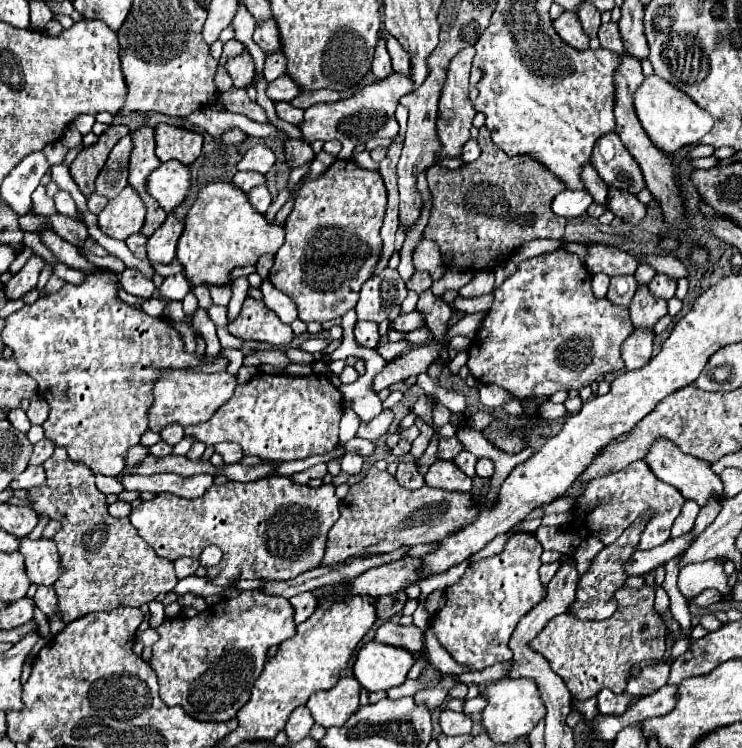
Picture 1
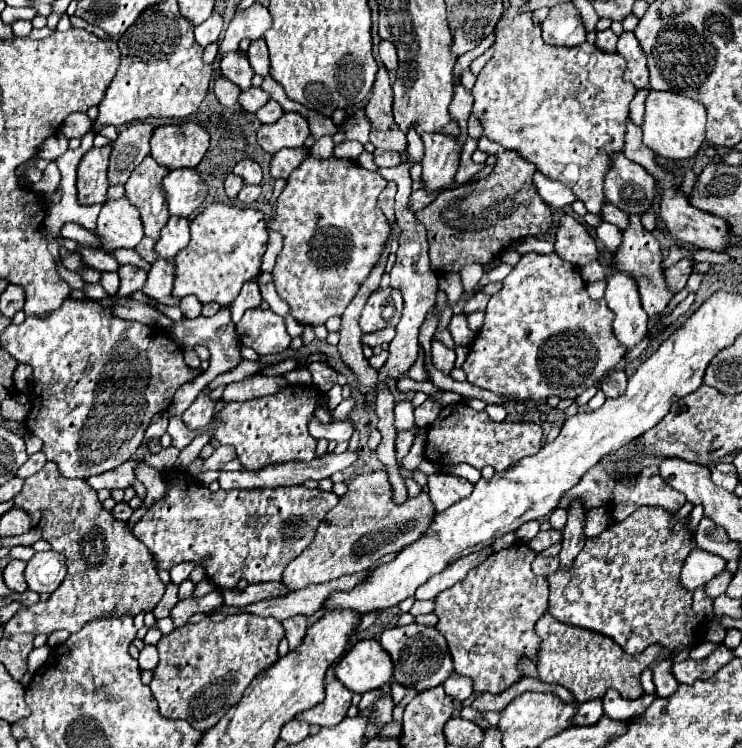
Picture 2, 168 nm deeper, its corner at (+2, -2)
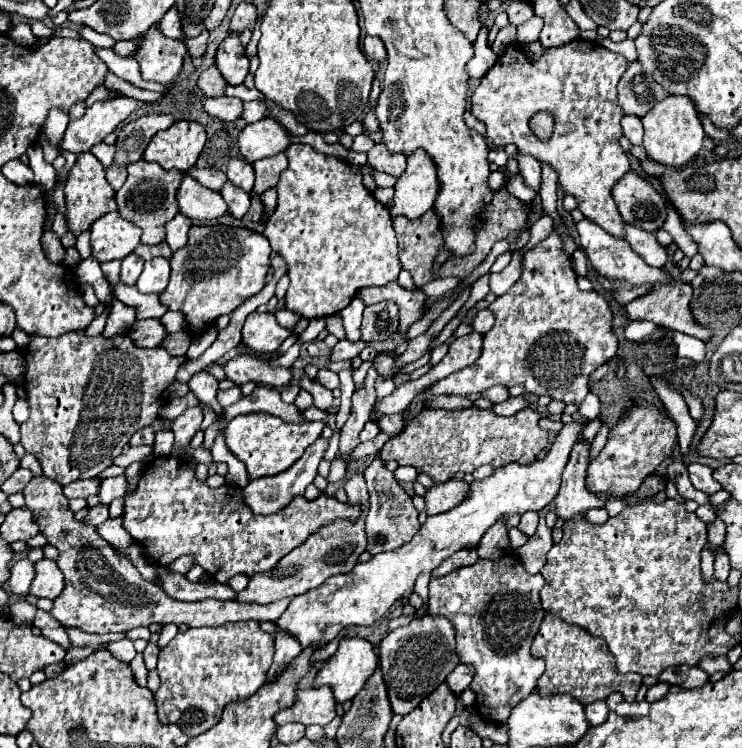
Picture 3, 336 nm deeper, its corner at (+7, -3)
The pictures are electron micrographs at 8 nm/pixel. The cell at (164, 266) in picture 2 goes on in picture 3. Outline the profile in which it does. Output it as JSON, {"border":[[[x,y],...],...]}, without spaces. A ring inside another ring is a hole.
{"border":[[[156,257],[144,263],[144,271],[140,273],[136,287],[140,293],[162,293],[168,285],[170,277],[170,261],[164,257]]]}

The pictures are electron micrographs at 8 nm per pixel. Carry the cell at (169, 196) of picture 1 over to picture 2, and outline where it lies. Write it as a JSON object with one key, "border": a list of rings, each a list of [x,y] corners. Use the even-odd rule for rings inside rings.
{"border":[[[193,168],[169,170],[161,186],[171,216],[189,216],[207,196],[207,184]]]}

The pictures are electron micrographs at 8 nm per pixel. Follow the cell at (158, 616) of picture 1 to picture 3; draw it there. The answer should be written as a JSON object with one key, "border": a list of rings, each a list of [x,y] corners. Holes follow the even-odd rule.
{"border":[[[148,643],[146,651],[144,651],[144,663],[146,663],[146,669],[148,669],[148,671],[156,669],[156,659],[158,659],[158,653],[160,653],[158,645],[152,645],[152,643]]]}

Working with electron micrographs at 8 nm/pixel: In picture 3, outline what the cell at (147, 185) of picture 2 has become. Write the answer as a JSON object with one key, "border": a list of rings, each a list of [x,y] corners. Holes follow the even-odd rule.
{"border":[[[136,161],[136,163],[128,165],[128,179],[116,191],[116,203],[118,203],[118,213],[126,221],[130,221],[142,229],[142,243],[158,245],[164,241],[164,225],[174,215],[180,213],[176,193],[178,193],[182,177],[184,175],[180,175],[180,171],[176,171],[176,169],[166,171],[160,165],[148,163],[148,161]]]}

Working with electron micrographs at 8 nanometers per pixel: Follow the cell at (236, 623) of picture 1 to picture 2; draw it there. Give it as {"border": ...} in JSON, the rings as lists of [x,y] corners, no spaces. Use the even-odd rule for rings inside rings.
{"border":[[[249,612],[241,614],[231,614],[225,616],[221,622],[215,622],[211,616],[205,616],[197,624],[185,624],[171,634],[163,636],[157,642],[159,650],[159,664],[153,670],[153,680],[151,680],[151,692],[153,698],[159,702],[159,712],[165,718],[181,718],[189,720],[189,724],[201,732],[213,728],[231,706],[235,706],[251,680],[265,668],[269,668],[277,658],[277,646],[285,638],[285,628],[279,620],[273,620],[271,616],[253,616]]]}

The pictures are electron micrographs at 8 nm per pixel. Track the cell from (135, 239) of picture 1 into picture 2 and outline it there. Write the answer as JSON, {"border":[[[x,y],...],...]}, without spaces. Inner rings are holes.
{"border":[[[145,236],[145,238],[143,238],[143,240],[141,240],[137,246],[135,246],[135,252],[137,252],[137,254],[143,258],[143,260],[147,260],[147,262],[151,262],[151,264],[153,264],[153,262],[159,258],[159,256],[153,252],[153,244],[155,244],[155,240]]]}

